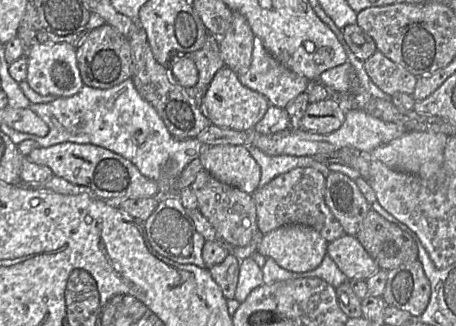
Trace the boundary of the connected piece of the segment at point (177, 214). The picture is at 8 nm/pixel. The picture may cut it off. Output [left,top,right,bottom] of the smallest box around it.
[145,197,205,268]

